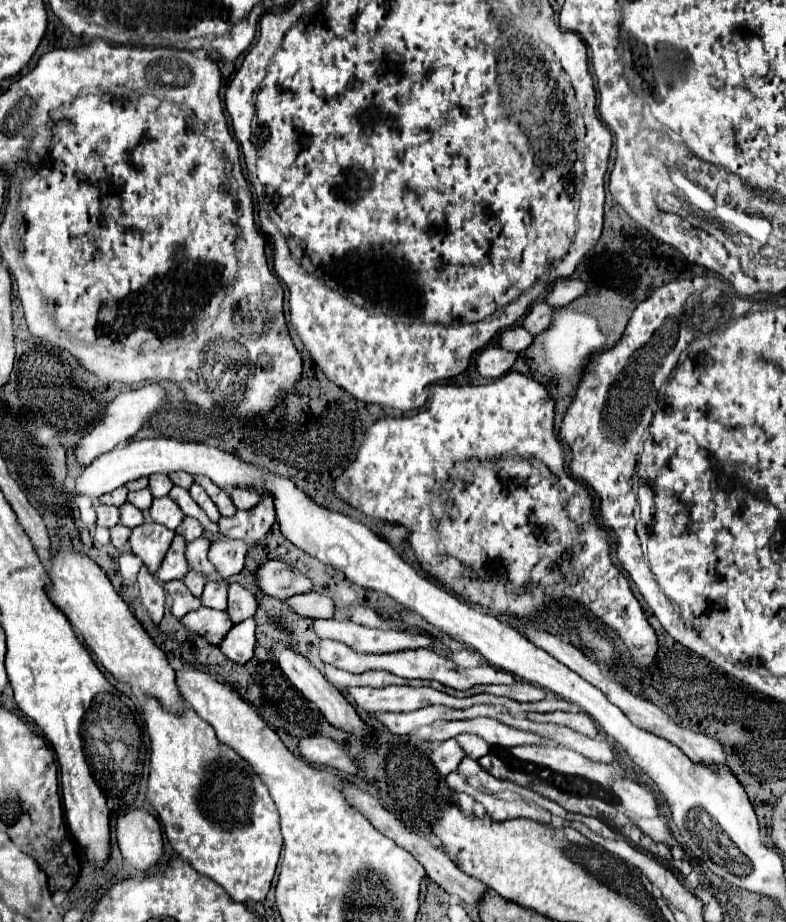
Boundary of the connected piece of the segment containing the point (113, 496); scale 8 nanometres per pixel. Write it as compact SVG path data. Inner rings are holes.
M117 487L117 491L111 491L109 495L101 495L101 503L105 505L115 505L115 507L121 507L125 501L127 501L127 487Z

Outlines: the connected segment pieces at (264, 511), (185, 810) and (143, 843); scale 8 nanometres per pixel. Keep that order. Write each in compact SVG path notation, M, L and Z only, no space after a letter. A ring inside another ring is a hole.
M265 495L253 509L237 511L233 517L221 517L219 529L225 537L247 541L247 545L255 545L261 541L271 525L275 523L275 507L269 495Z
M141 695L141 709L151 743L149 781L145 795L153 809L159 813L171 847L185 861L189 861L193 869L221 885L233 901L263 901L271 889L279 851L283 845L279 813L263 779L257 779L257 773L249 767L249 763L245 763L237 751L225 747L217 739L213 727L193 709L187 709L181 715L169 713L159 705L159 699L149 695Z
M129 809L115 819L115 835L121 855L135 869L149 869L163 851L163 837L157 819L145 809Z

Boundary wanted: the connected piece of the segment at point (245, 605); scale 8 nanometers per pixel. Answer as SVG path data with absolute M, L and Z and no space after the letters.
M231 583L229 587L229 605L227 613L233 623L241 623L243 619L253 617L257 611L257 599L255 593L251 593L241 583Z

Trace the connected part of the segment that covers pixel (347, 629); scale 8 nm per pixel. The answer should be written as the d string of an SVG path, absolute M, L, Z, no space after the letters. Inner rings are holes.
M317 619L315 633L321 639L335 639L363 653L391 653L399 649L399 633L395 629L369 629L353 621Z

